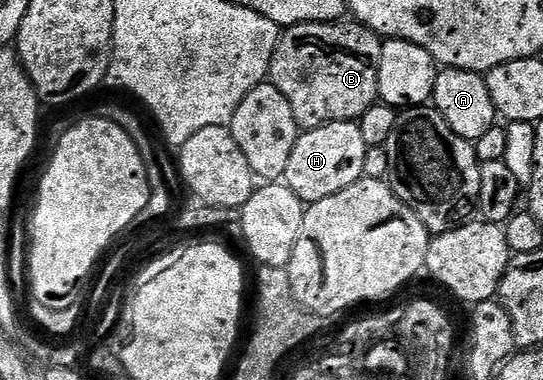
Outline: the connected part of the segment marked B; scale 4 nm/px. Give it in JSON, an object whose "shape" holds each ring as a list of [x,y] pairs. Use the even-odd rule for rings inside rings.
{"shape":[[[351,20],[289,26],[280,33],[279,43],[273,52],[269,82],[279,89],[285,100],[289,100],[289,108],[293,108],[293,116],[303,130],[312,130],[330,122],[354,122],[370,106],[376,105],[379,97],[377,72],[382,47],[383,42],[378,34]]]}

